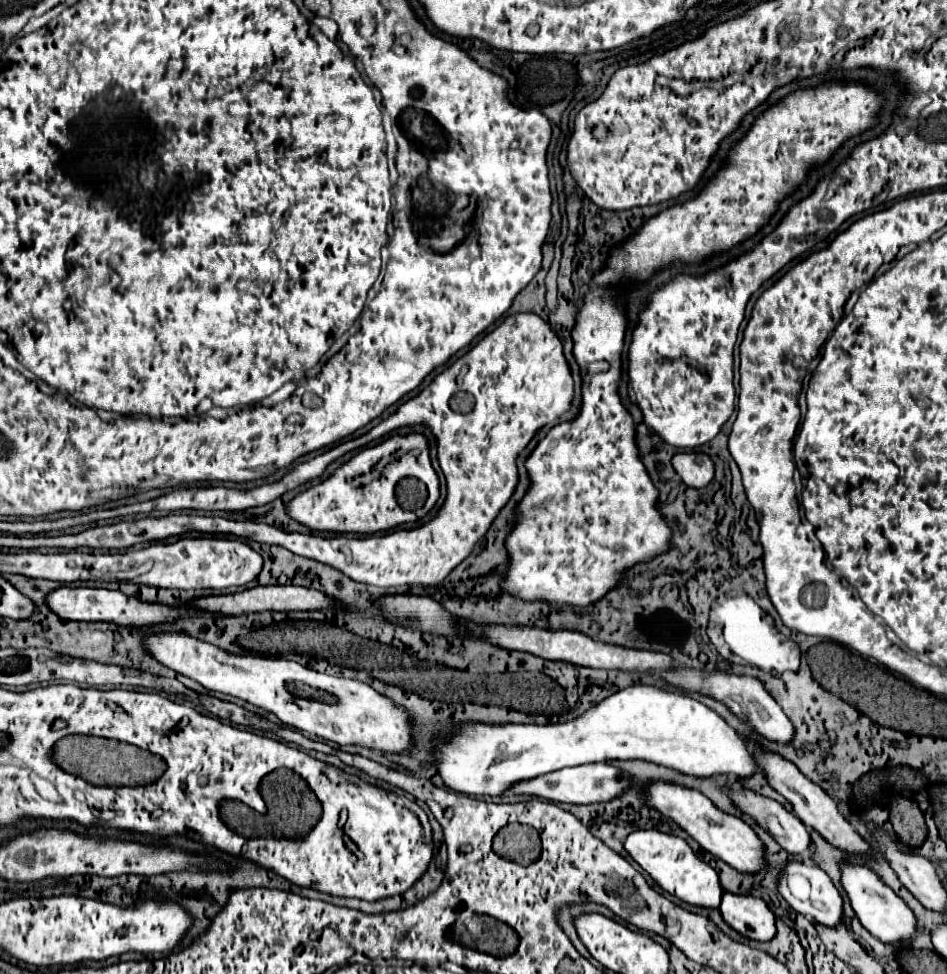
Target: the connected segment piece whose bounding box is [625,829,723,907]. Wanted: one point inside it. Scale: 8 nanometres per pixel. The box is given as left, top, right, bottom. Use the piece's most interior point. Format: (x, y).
(687, 877)

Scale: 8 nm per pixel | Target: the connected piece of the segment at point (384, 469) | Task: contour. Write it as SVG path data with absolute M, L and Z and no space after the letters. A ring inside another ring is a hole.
M421 433L393 435L375 447L359 451L347 463L337 467L329 479L335 485L321 481L319 485L305 489L295 499L291 499L287 503L287 515L311 531L369 535L393 529L403 523L419 521L439 499L439 477L431 467L429 439ZM403 479L413 479L413 483L425 489L425 493L421 493L421 501L409 493L409 497L405 497L405 505L401 505L401 499L395 497L395 485L399 485Z

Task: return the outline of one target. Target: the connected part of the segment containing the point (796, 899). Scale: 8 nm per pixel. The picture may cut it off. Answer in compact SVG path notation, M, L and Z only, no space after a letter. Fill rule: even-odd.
M787 861L785 871L777 879L777 889L781 897L797 911L803 915L809 915L821 925L837 925L843 917L843 899L837 887L831 883L829 875L817 867L817 865L807 865L803 861Z

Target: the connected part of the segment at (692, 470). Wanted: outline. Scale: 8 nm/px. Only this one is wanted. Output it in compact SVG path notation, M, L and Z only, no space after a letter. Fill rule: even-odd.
M677 453L671 463L687 487L701 489L713 479L713 461L705 453Z

